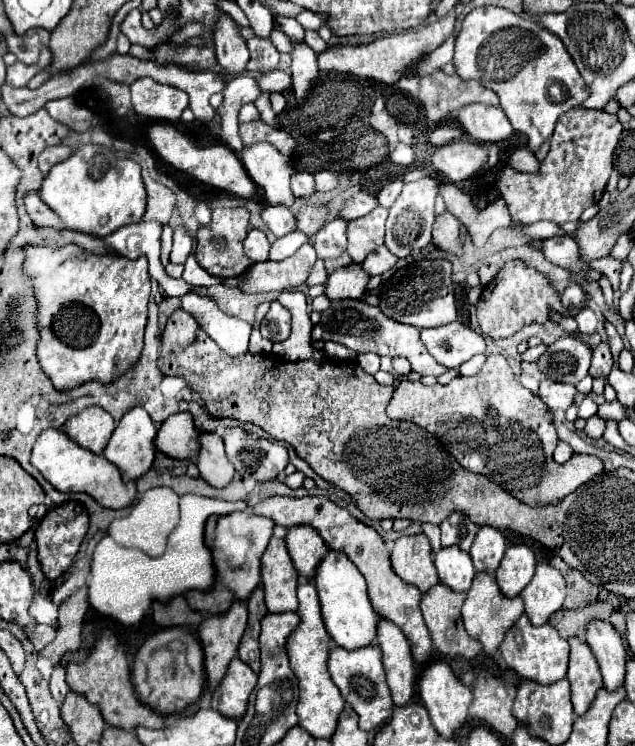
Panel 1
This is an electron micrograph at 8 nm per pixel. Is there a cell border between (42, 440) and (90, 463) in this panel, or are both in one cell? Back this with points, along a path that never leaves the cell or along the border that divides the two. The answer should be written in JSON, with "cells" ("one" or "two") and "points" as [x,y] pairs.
{"cells":"one","points":[[51,452]]}

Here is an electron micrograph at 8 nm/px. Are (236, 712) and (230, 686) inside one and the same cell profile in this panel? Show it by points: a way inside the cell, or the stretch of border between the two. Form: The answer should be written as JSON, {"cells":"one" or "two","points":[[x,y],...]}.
{"cells":"one","points":[[234,699]]}

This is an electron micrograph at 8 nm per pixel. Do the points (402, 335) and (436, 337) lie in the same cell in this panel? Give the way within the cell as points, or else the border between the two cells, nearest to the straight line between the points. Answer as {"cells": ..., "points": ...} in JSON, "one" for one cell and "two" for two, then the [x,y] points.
{"cells":"two","points":[[419,330],[420,340],[428,349],[428,352],[438,364],[445,366],[447,369]]}

